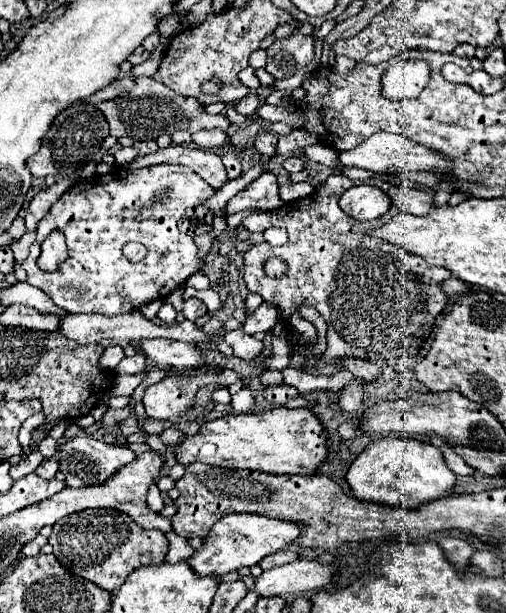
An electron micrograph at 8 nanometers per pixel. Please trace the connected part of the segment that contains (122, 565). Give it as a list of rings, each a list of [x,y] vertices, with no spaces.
[[[87,509],[59,519],[49,537],[53,555],[73,575],[79,575],[105,591],[119,589],[127,575],[143,565],[163,563],[169,551],[167,537],[157,529],[143,529],[115,509]]]

